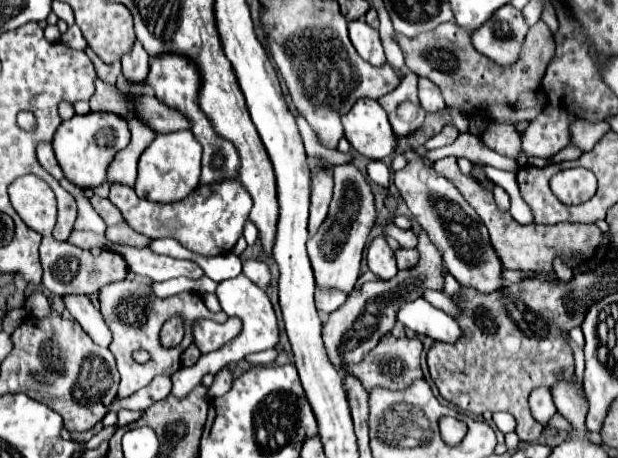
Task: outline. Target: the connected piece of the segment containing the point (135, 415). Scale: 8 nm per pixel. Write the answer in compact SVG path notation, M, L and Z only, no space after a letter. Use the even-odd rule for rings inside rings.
M123 409L118 413L117 425L119 427L128 425L129 423L138 420L140 417L142 417L142 415L143 415L142 411L131 411L131 410Z

